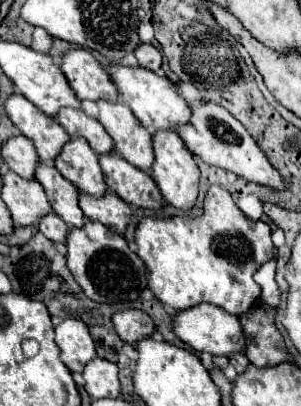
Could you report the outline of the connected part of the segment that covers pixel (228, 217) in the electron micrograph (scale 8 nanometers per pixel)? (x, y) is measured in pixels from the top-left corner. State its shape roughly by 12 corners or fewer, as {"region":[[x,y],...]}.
{"region":[[209,185],[197,217],[143,217],[149,289],[231,315],[261,297],[269,225]]}

